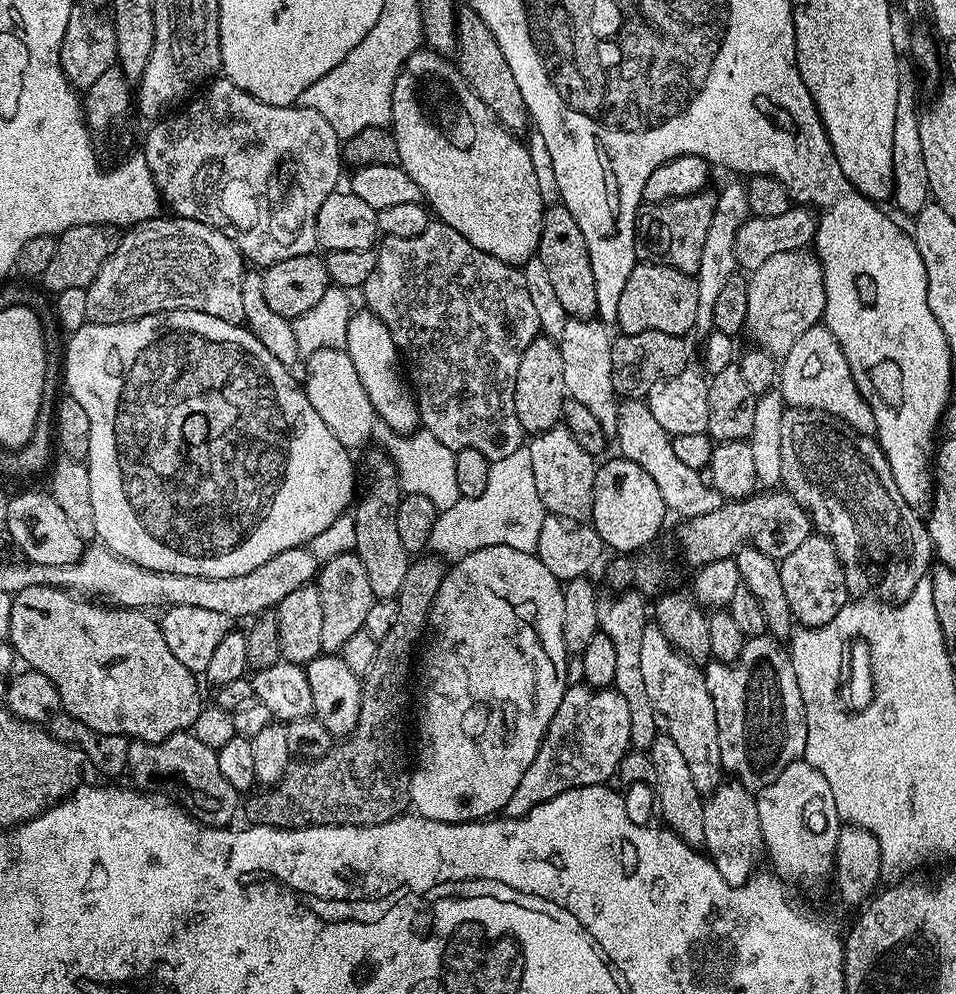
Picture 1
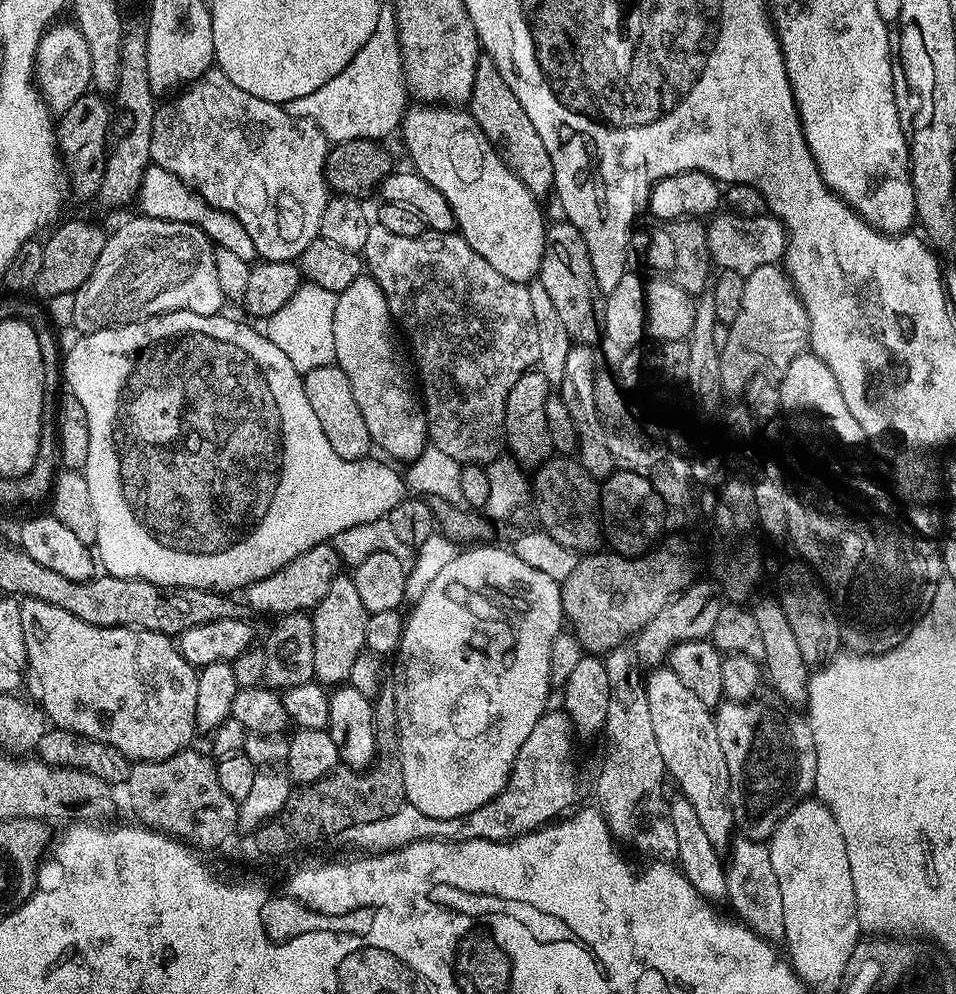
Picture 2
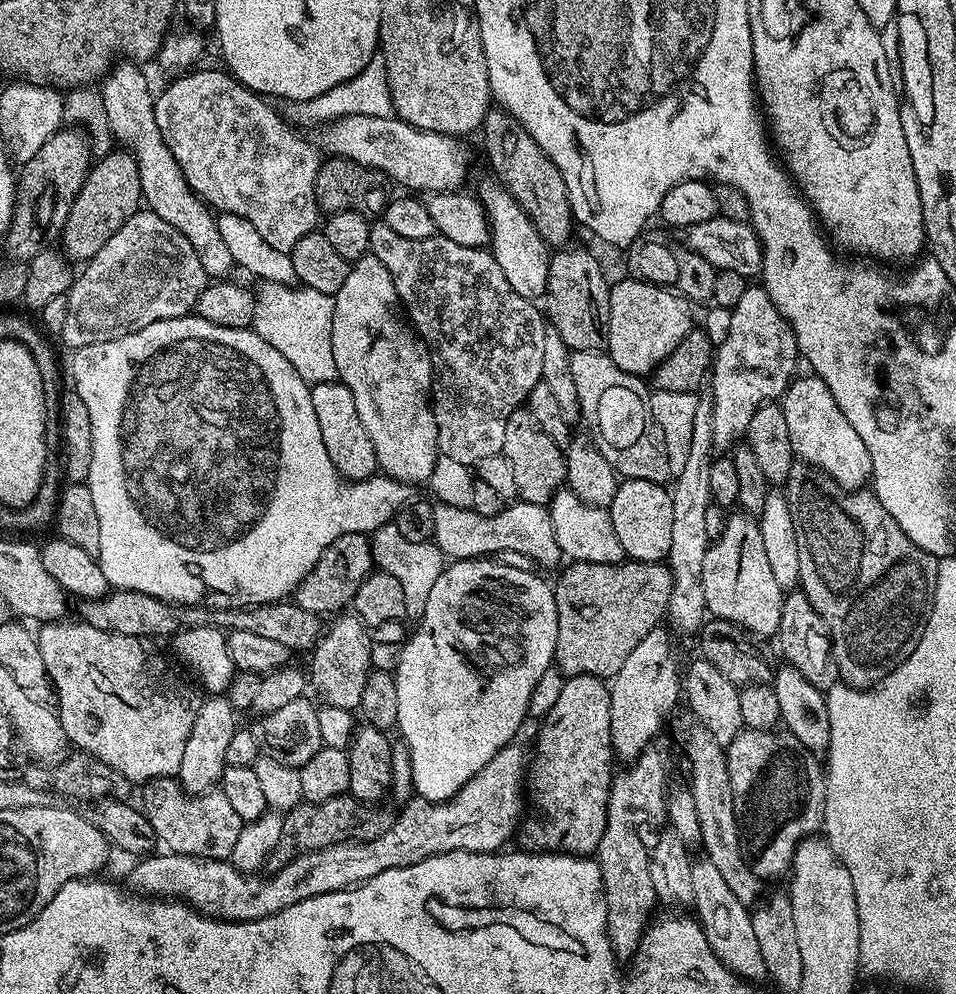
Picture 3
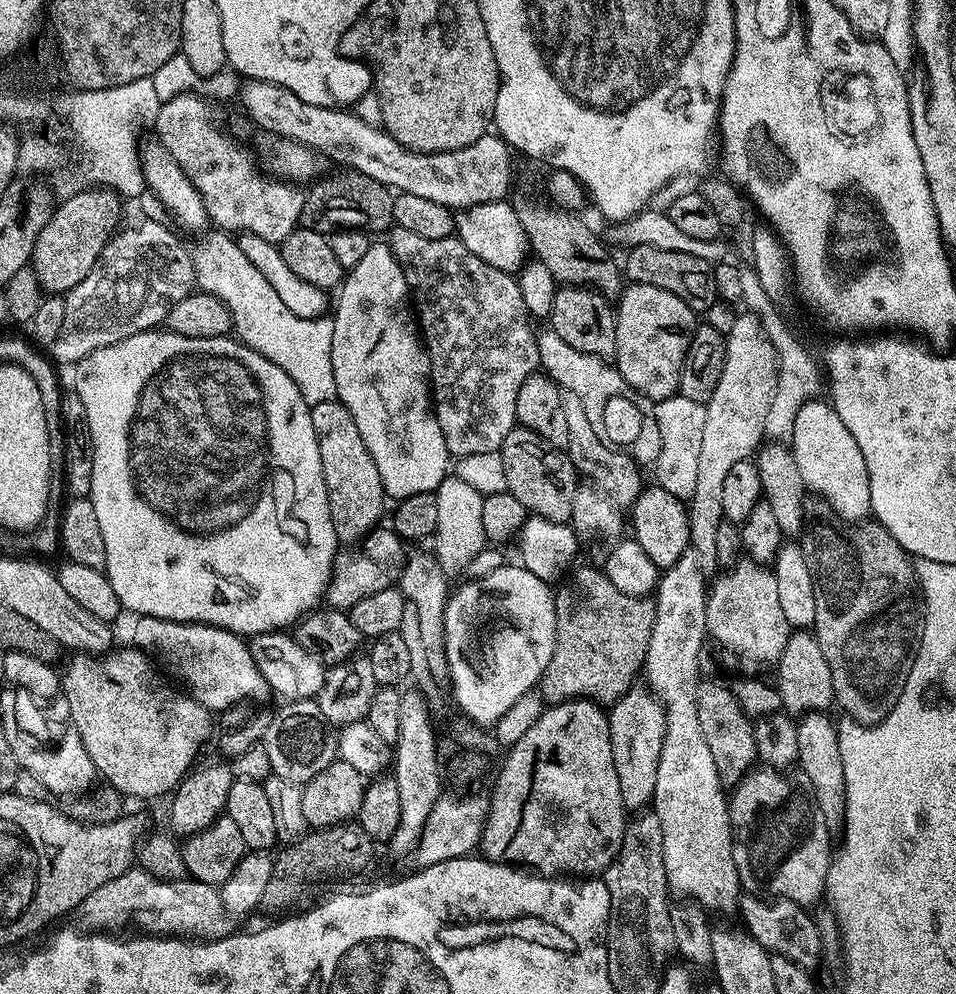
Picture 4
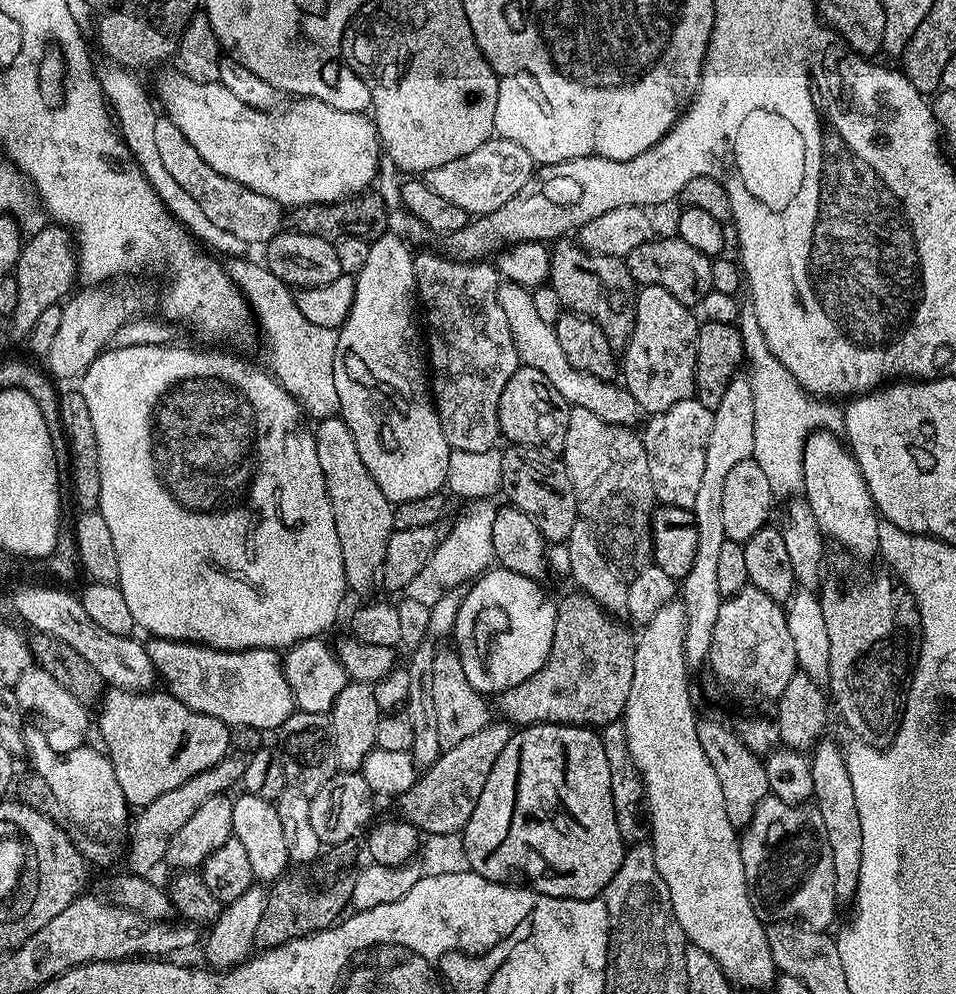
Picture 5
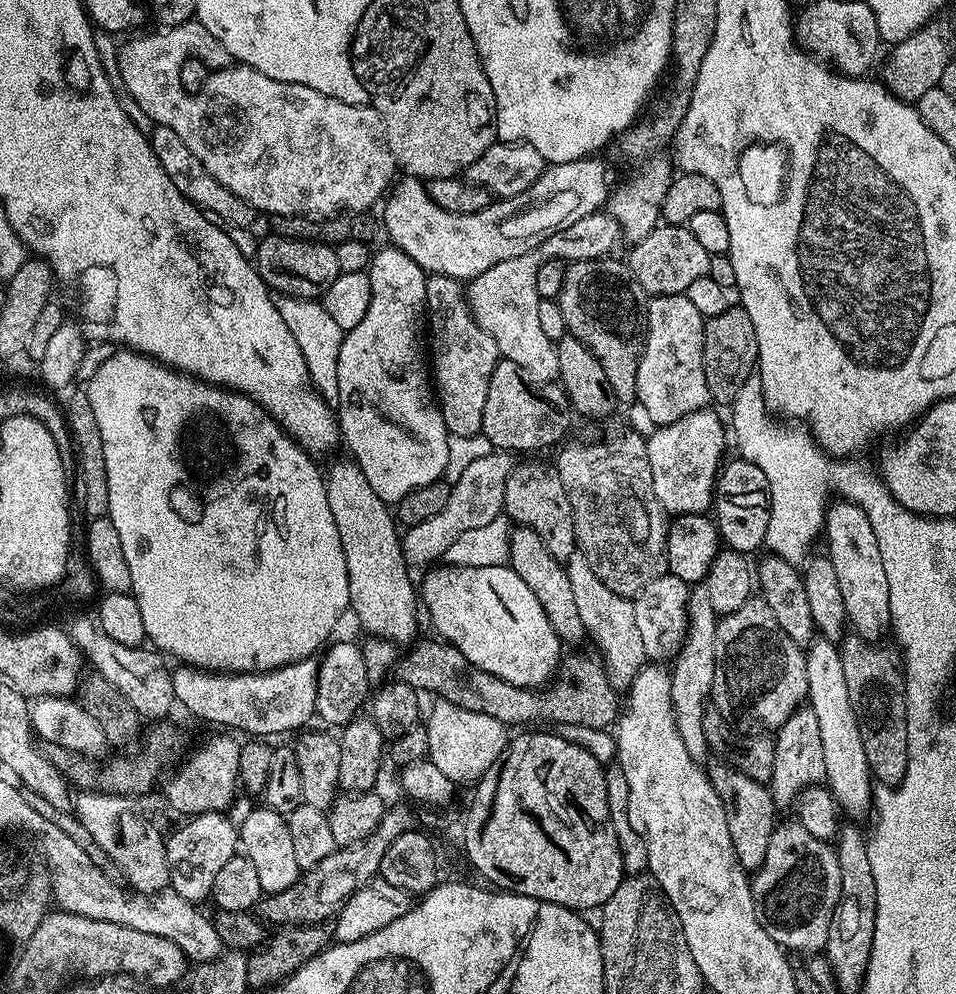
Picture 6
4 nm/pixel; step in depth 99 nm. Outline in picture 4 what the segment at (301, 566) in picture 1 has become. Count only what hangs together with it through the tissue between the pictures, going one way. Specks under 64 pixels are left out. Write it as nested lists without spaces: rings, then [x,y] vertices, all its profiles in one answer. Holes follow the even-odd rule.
[[[377,526],[355,546],[337,551],[332,564],[332,577],[328,579],[326,604],[329,609],[347,610],[362,598],[386,590],[399,581],[404,568],[406,548],[399,536],[388,526]]]

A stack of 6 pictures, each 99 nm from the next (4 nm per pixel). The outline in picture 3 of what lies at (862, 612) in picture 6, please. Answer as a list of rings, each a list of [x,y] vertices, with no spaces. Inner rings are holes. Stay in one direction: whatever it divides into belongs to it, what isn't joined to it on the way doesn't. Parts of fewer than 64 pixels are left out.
[[[815,374],[797,375],[782,397],[782,410],[786,414],[786,426],[790,430],[792,451],[805,464],[825,472],[834,482],[849,490],[860,490],[871,481],[872,463],[866,442],[858,438],[854,426],[846,422],[846,414],[838,410],[830,386]]]

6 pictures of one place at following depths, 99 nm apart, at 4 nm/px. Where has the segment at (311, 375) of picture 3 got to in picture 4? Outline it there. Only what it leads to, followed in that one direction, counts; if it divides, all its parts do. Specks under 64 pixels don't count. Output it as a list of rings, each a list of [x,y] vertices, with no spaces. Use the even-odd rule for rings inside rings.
[[[214,230],[211,232],[213,233],[210,236],[205,235],[203,238],[200,238],[200,239],[205,238],[205,240],[198,241],[196,245],[193,243],[190,248],[192,254],[192,265],[194,266],[194,274],[196,275],[196,288],[199,289],[201,293],[216,296],[218,299],[221,300],[222,303],[226,305],[226,307],[228,307],[228,310],[232,315],[232,327],[234,329],[235,335],[239,338],[239,340],[241,340],[242,343],[245,344],[246,346],[250,346],[254,350],[258,350],[258,354],[262,354],[262,358],[270,358],[270,362],[274,362],[274,366],[282,366],[282,370],[286,370],[286,374],[290,374],[290,378],[294,378],[294,386],[298,386],[298,390],[302,394],[302,398],[304,399],[304,401],[306,401],[306,403],[308,403],[311,406],[317,404],[318,402],[326,402],[327,400],[336,399],[337,384],[334,382],[334,362],[332,361],[332,343],[334,342],[334,322],[332,321],[332,316],[325,314],[323,316],[319,316],[318,318],[298,318],[298,314],[293,314],[292,311],[290,311],[288,307],[285,306],[284,303],[282,303],[282,298],[278,298],[278,293],[275,292],[274,286],[270,286],[270,282],[266,282],[266,277],[263,276],[263,274],[259,270],[257,270],[255,266],[250,266],[250,258],[246,258],[246,254],[242,254],[242,250],[240,249],[239,243],[237,243],[237,241],[233,239],[233,237],[229,235],[229,233],[223,230]]]

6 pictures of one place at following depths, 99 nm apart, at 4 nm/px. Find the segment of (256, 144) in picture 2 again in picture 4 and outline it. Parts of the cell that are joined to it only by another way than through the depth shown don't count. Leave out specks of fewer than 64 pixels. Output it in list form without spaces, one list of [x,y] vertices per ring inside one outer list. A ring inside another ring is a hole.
[[[195,91],[180,93],[177,97],[161,103],[154,125],[154,136],[170,150],[174,156],[174,162],[182,166],[186,178],[194,182],[198,194],[202,194],[202,202],[208,211],[208,219],[217,229],[229,234],[249,232],[258,234],[258,238],[266,238],[266,242],[280,246],[291,232],[298,228],[302,206],[304,205],[304,192],[295,183],[283,178],[273,178],[271,175],[262,173],[256,169],[252,156],[236,140],[231,140],[226,133],[220,129],[218,121],[212,117],[212,108],[196,96]]]

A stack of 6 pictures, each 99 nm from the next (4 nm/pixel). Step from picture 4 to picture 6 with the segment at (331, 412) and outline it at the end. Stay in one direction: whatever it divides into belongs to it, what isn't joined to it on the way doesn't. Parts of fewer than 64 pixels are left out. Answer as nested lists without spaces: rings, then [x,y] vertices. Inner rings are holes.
[[[351,458],[345,460],[336,460],[332,464],[332,469],[326,472],[326,498],[330,502],[330,514],[334,514],[334,526],[338,530],[338,538],[340,539],[340,554],[346,558],[346,570],[348,571],[348,581],[350,582],[350,598],[348,599],[348,607],[351,615],[356,615],[356,620],[365,629],[363,630],[369,636],[381,636],[387,640],[391,640],[397,646],[407,645],[409,642],[417,639],[416,635],[416,604],[418,608],[418,588],[412,585],[410,569],[404,561],[404,550],[402,547],[402,536],[398,529],[397,521],[394,519],[394,512],[391,507],[383,500],[378,498],[378,494],[374,494],[374,486],[370,486],[370,482],[366,482],[366,474],[362,468],[357,466],[356,461]]]

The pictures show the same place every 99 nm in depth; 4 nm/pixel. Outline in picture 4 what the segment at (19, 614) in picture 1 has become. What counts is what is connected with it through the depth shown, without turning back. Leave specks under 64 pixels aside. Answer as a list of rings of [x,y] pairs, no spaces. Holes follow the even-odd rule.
[[[135,646],[127,647],[117,647],[103,655],[73,655],[73,660],[62,669],[63,694],[67,697],[70,724],[82,738],[99,779],[107,787],[118,790],[125,798],[137,796],[140,800],[152,800],[155,796],[167,797],[175,792],[180,781],[197,763],[196,755],[207,742],[212,724],[214,728],[214,716],[191,694],[180,693],[178,689],[164,684],[149,653]]]

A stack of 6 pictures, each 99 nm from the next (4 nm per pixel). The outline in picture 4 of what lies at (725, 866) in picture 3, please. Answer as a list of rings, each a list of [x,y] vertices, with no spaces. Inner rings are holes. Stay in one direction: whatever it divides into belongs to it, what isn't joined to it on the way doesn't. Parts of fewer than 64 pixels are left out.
[[[744,894],[738,901],[738,914],[744,918],[743,927],[769,954],[785,956],[812,970],[820,960],[820,952],[825,951],[825,946],[820,939],[817,921],[811,920],[808,912],[805,905],[795,904],[781,896]]]

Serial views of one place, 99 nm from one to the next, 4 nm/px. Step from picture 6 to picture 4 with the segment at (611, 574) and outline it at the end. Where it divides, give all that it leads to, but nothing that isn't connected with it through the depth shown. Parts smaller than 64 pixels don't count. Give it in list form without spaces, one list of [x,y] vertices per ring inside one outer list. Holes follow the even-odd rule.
[[[561,388],[560,397],[562,398],[562,414],[566,414],[566,430],[568,431],[566,451],[577,473],[581,477],[591,478],[595,487],[612,497],[613,504],[631,506],[636,501],[636,495],[642,491],[641,469],[636,461],[626,455],[623,450],[611,444],[605,444],[598,438],[598,434],[594,434],[594,426],[590,426],[590,418],[586,418],[586,410],[582,410],[582,402],[573,392]]]

